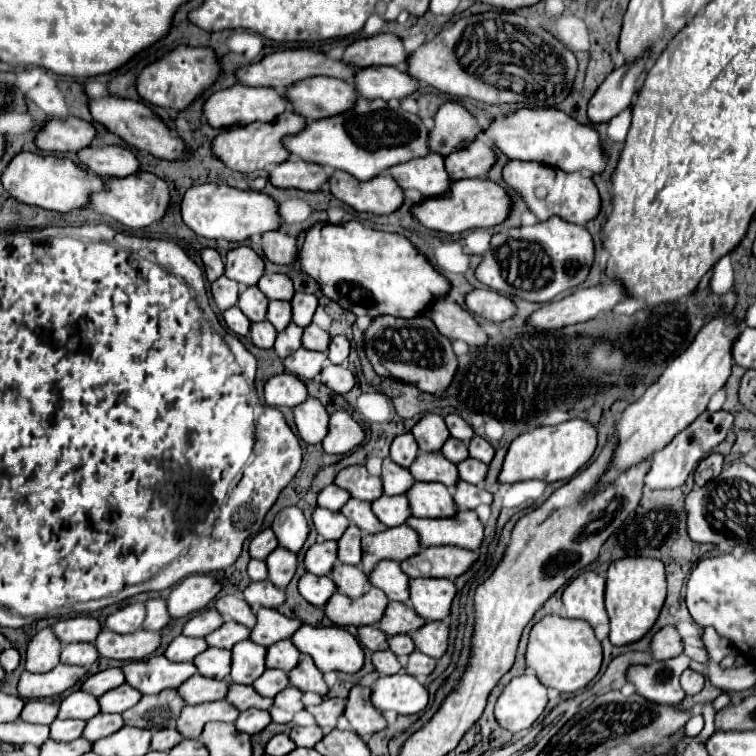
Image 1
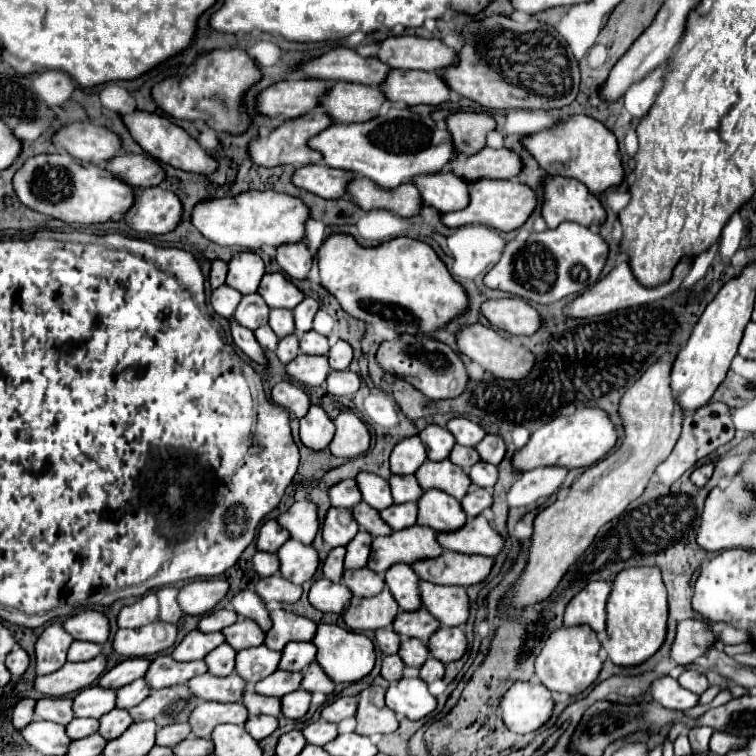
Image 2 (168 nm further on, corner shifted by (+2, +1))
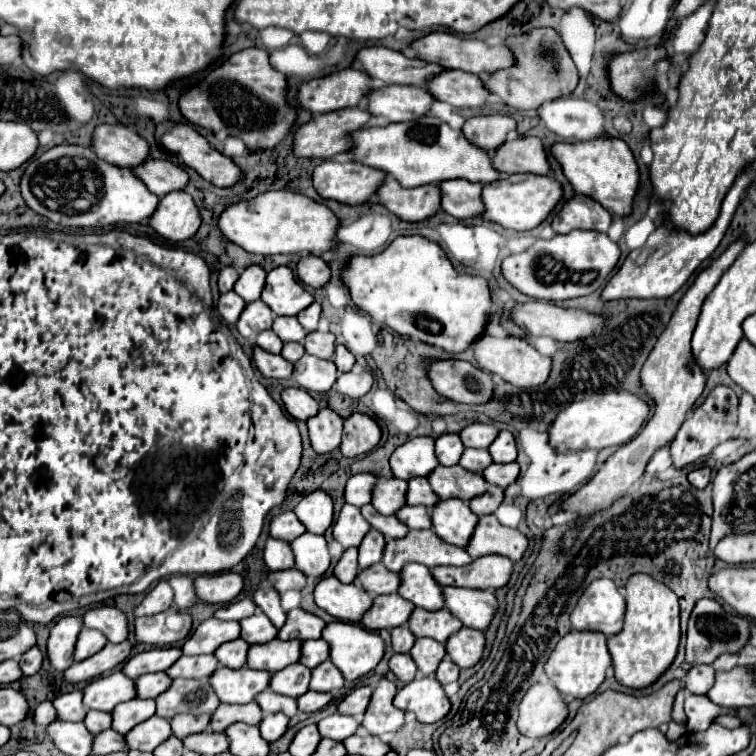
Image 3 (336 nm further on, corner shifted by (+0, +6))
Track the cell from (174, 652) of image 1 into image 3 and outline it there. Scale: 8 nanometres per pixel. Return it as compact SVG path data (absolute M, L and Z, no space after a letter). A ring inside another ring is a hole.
M208 618L184 642L182 654L212 654L220 644L236 640L238 636L240 636L238 622L220 622L216 618Z

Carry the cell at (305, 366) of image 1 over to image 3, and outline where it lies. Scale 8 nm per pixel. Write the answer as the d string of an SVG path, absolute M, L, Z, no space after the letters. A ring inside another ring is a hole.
M304 354L294 364L292 378L308 392L328 392L336 382L336 366L332 360Z

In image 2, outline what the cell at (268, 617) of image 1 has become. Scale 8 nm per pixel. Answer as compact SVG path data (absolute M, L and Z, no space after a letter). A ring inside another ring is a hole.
M276 609L270 613L272 617L272 629L266 633L266 647L274 649L274 651L282 651L282 647L286 647L286 643L290 641L312 641L316 635L316 623L288 613L284 609Z

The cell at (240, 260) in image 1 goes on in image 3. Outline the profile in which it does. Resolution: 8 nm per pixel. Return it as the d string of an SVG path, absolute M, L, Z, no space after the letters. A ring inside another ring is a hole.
M250 264L244 268L240 278L236 280L234 292L238 296L242 296L246 302L254 302L260 298L260 292L264 288L264 280L266 280L266 270L258 264Z

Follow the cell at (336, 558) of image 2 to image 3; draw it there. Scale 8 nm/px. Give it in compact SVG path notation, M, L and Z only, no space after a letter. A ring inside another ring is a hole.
M346 548L344 554L342 554L342 558L338 560L338 564L334 568L334 576L340 582L344 582L344 584L348 584L348 582L352 582L356 578L356 572L358 572L356 554L358 554L358 548Z

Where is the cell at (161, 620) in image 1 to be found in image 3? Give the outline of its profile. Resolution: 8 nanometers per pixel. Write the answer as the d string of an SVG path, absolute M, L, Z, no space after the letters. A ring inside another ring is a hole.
M170 576L168 584L174 590L176 610L184 612L184 610L188 610L190 606L194 606L198 602L196 594L192 592L192 578L188 578L188 576Z

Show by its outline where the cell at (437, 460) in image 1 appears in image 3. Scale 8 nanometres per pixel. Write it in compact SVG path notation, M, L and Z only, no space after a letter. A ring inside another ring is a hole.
M438 464L430 474L428 482L440 498L460 498L468 502L470 498L484 494L488 482L478 472L468 472L462 466L442 466Z

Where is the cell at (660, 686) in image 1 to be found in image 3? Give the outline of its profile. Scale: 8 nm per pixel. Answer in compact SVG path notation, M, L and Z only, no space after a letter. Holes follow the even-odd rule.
M690 694L686 696L686 716L688 724L686 728L690 732L704 732L710 722L720 714L732 714L730 708L720 708L706 694Z

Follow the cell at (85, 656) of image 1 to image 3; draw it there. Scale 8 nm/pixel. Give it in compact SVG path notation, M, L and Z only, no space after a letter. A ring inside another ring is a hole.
M82 628L80 636L78 636L78 642L76 642L76 652L74 652L74 658L76 660L84 660L92 654L96 654L98 650L102 650L106 646L106 638L104 634L100 634L98 630L88 630L88 628Z

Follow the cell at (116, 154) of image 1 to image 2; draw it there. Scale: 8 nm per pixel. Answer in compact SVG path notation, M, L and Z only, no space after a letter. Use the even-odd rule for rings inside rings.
M122 153L114 157L112 161L108 161L106 169L130 187L156 187L166 177L166 171L158 161L148 155L134 153Z

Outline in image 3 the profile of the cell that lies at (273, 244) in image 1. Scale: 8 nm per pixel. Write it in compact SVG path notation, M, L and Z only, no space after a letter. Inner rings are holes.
M314 254L300 256L296 270L298 270L298 278L300 278L304 284L312 286L312 288L324 286L324 284L328 282L328 278L330 278L330 268L328 268L328 264L326 264L320 256L314 256Z

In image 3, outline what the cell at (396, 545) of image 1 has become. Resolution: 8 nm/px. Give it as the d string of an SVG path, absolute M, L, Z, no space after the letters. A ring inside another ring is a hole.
M432 528L428 530L410 530L404 538L390 538L386 540L382 564L392 570L400 572L404 564L418 562L428 568L434 566L466 566L472 558L466 554L464 548L450 546L444 542Z

